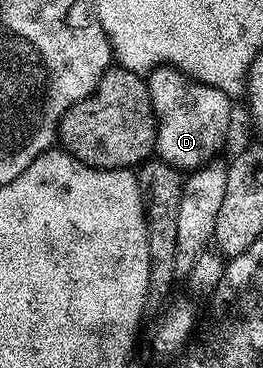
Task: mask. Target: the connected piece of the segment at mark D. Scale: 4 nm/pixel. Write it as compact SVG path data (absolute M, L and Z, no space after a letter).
M158 67L149 72L146 87L150 91L150 100L154 110L154 119L158 123L158 136L154 142L157 158L162 162L178 168L183 173L193 173L199 168L207 166L222 151L226 138L230 135L230 103L231 96L225 95L220 89L212 85L198 83L189 79L184 73L174 67Z

